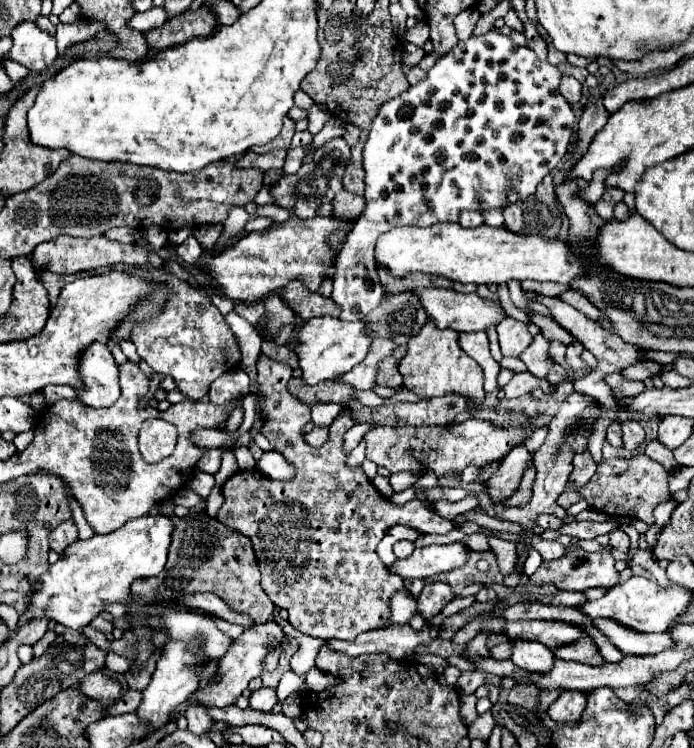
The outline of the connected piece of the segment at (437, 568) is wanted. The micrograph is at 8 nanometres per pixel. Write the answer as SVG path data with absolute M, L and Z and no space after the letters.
M460 542L446 546L426 546L416 548L406 560L396 560L388 566L390 574L396 574L404 580L412 578L432 578L440 572L460 568L468 560L468 548Z

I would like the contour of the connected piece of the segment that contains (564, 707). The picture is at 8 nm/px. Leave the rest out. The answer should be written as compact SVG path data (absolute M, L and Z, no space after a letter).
M568 690L568 692L562 692L558 696L558 700L548 708L548 716L560 724L578 722L584 708L586 708L586 694Z

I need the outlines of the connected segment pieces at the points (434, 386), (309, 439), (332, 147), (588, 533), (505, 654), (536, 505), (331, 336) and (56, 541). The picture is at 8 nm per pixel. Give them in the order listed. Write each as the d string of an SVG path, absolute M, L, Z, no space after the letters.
M428 320L422 330L410 338L408 354L400 360L398 372L404 378L404 388L416 392L420 398L434 398L446 394L460 394L468 398L468 404L480 408L484 402L484 372L480 364L464 354L458 346L458 332L454 330L438 330L432 320Z
M314 428L312 432L304 434L304 440L306 440L306 444L310 444L312 448L318 448L318 446L322 446L322 444L328 440L328 428Z
M334 138L334 140L326 142L322 148L318 148L314 152L314 162L302 164L302 168L296 174L282 176L276 184L270 186L272 204L292 210L294 216L300 216L302 220L314 218L318 206L324 202L332 202L334 194L340 190L340 178L346 170L348 158L350 158L350 146L346 144L344 138Z
M606 520L606 522L570 522L560 528L562 534L582 538L582 540L594 540L600 534L610 534L612 530L620 528L620 520Z
M502 642L492 648L492 658L496 660L510 660L512 656L512 642Z
M572 392L572 394L562 402L560 412L558 412L558 414L552 418L552 422L550 422L550 434L548 434L544 446L534 454L534 464L536 464L536 470L538 470L538 472L536 472L536 480L534 480L534 488L532 488L532 490L534 490L532 500L530 500L526 506L522 506L522 508L506 508L506 510L502 510L502 512L496 512L494 516L496 516L498 520L516 522L516 524L522 526L524 532L532 532L534 526L536 526L536 518L538 518L540 514L554 514L554 516L558 516L558 518L566 518L566 510L560 508L560 506L556 504L556 500L558 500L558 496L560 496L560 494L564 492L564 488L566 488L568 474L572 472L572 458L574 458L574 454L572 454L572 450L570 450L564 442L566 442L566 438L570 436L568 426L572 426L574 418L576 418L582 410L592 408L592 406L598 406L598 402L594 402L590 396L584 396L584 394L578 394L578 392Z
M322 316L322 318L310 318L300 324L294 340L298 342L294 352L300 362L302 370L302 380L310 386L336 378L340 374L346 374L352 370L356 364L360 364L368 352L368 346L372 344L372 338L364 334L364 322L344 322L332 316Z
M72 520L62 522L60 526L56 526L50 532L50 548L58 554L62 554L76 540L78 540L78 530L76 530L76 524Z

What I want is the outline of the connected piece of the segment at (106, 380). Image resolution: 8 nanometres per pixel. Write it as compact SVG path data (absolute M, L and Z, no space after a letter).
M94 342L82 352L80 378L84 388L78 390L80 402L92 408L108 408L120 398L118 366L106 344Z

